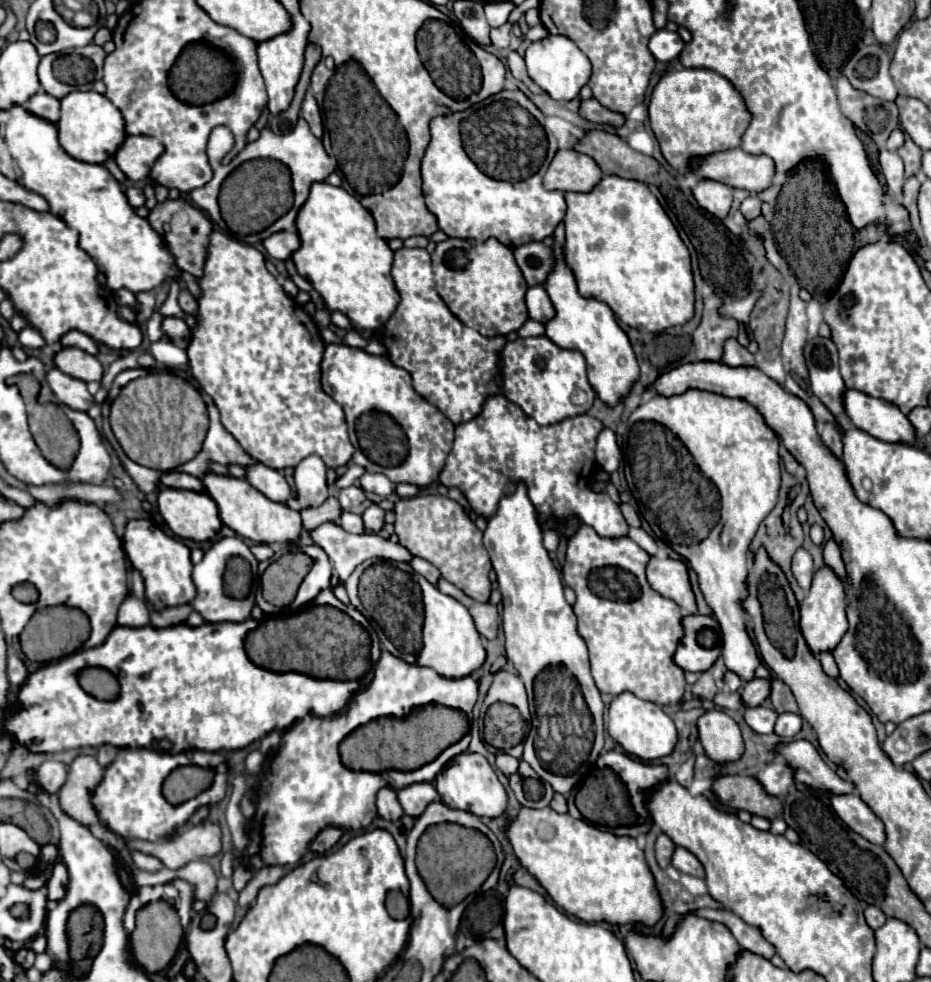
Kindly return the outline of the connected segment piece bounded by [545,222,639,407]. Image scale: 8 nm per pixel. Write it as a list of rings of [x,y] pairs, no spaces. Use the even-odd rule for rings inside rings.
[[[563,222],[556,227],[553,237],[555,237],[553,251],[555,251],[557,265],[551,271],[551,275],[545,283],[545,289],[551,297],[557,313],[551,321],[545,323],[545,329],[547,329],[545,335],[555,345],[559,345],[563,349],[573,349],[573,351],[583,353],[583,357],[587,361],[587,373],[589,373],[589,383],[593,385],[593,391],[607,407],[615,407],[617,403],[621,403],[629,395],[633,383],[639,377],[639,365],[637,365],[635,353],[631,349],[627,335],[617,325],[617,319],[615,319],[613,311],[609,309],[609,305],[605,305],[597,299],[585,299],[579,295],[575,277],[573,277],[571,269],[565,265],[563,253],[561,253],[561,247],[565,241]]]

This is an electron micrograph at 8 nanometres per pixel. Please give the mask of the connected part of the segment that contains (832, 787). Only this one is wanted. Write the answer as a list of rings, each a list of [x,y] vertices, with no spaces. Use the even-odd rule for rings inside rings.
[[[793,741],[787,745],[779,745],[779,755],[783,755],[789,765],[795,769],[795,781],[805,783],[817,791],[825,791],[831,795],[853,793],[855,785],[851,781],[841,779],[819,755],[819,751],[809,741]]]

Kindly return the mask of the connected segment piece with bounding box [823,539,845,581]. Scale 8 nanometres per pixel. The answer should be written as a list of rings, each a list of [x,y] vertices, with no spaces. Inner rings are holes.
[[[833,539],[823,543],[823,557],[825,557],[825,563],[839,575],[839,579],[845,581],[845,565],[841,559],[841,551]]]

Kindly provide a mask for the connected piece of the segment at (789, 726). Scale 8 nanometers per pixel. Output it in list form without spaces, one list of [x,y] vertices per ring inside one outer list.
[[[779,713],[775,723],[775,733],[779,737],[793,737],[801,731],[801,717],[795,713]]]

